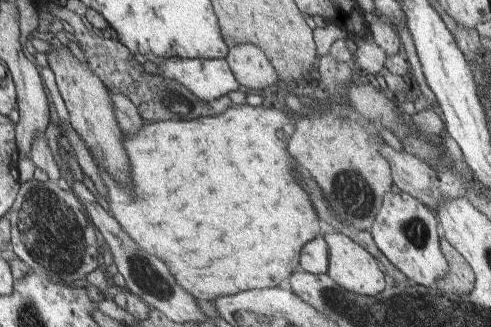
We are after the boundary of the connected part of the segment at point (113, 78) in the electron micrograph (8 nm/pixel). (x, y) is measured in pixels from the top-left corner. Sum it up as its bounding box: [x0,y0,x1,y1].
[76,27,233,123]

